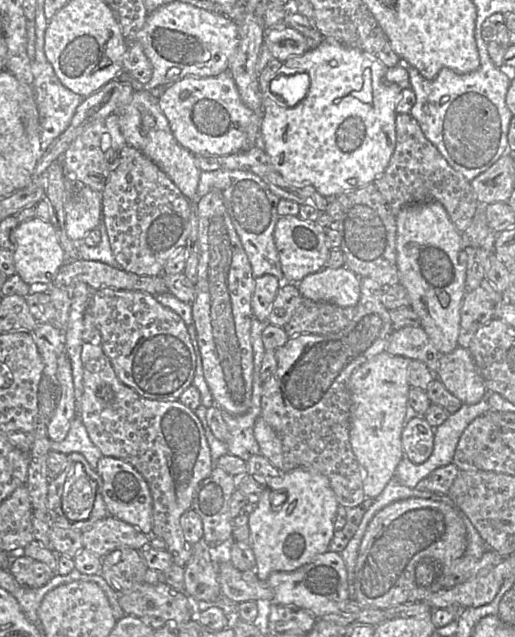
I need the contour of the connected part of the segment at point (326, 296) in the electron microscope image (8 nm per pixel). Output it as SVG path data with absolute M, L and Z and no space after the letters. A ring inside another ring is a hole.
M342 266L323 268L303 278L297 287L302 297L339 307L355 307L360 297L360 278Z

